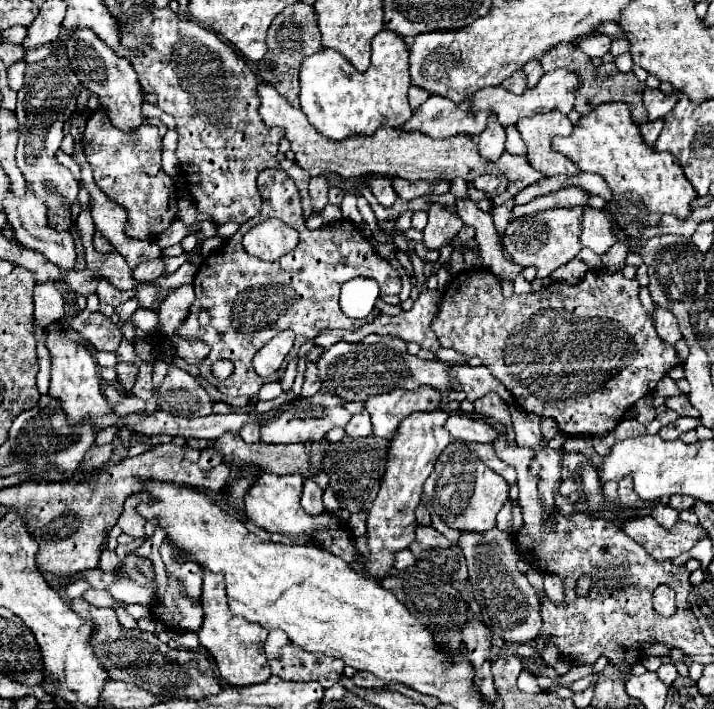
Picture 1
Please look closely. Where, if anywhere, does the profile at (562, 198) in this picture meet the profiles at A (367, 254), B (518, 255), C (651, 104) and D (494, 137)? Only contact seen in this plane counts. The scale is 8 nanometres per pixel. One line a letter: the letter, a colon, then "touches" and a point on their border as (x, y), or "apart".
A: apart
B: touches (547, 209)
C: apart
D: apart

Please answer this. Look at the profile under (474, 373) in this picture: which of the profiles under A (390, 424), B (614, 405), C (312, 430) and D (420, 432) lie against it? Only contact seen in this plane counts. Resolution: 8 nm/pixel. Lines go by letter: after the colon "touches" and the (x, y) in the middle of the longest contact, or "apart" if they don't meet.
A: touches (405, 389)
B: touches (498, 380)
C: touches (332, 394)
D: apart

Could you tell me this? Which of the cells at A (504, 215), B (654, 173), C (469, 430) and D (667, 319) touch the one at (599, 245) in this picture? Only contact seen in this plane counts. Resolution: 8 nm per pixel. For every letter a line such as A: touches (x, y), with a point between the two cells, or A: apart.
A: apart
B: touches (610, 221)
C: apart
D: apart

